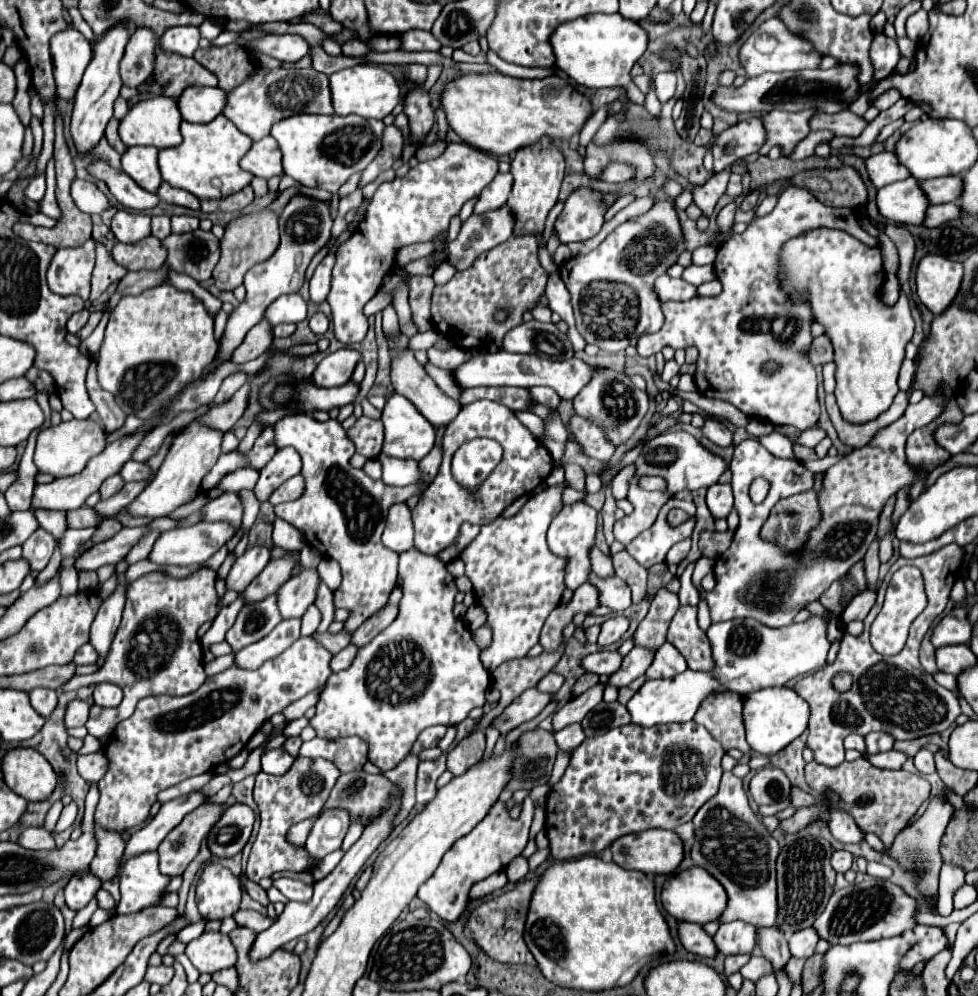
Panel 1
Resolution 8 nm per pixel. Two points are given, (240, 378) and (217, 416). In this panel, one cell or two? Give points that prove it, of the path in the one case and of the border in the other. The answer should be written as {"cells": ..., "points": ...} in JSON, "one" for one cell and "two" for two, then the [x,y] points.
{"cells":"two","points":[[212,403],[216,405],[225,403],[236,394],[236,391],[240,390],[242,385],[248,383]]}

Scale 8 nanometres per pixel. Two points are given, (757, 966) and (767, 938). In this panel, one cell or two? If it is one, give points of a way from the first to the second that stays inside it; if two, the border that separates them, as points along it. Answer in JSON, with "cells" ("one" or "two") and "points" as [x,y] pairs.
{"cells":"two","points":[[757,951],[759,954],[764,955],[766,959],[769,959],[769,962],[772,962],[775,972]]}

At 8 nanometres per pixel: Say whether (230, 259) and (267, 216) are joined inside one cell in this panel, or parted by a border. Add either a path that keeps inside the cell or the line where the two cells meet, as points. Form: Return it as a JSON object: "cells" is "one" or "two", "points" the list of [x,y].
{"cells":"one","points":[[247,237]]}

